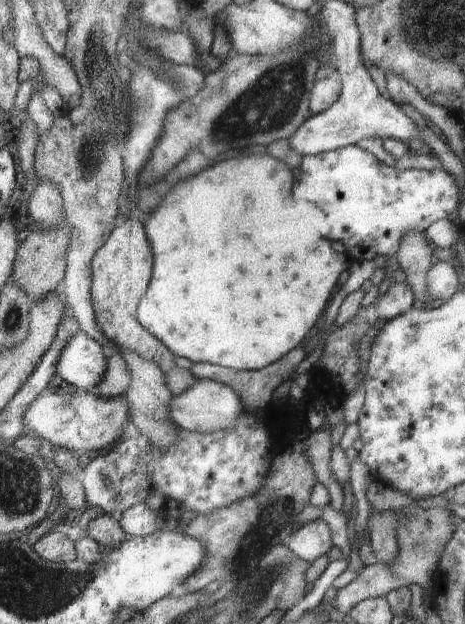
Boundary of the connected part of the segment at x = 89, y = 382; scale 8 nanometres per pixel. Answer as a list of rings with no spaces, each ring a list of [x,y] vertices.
[[[83,331],[75,332],[61,349],[56,375],[80,392],[97,393],[108,370],[108,353]]]

